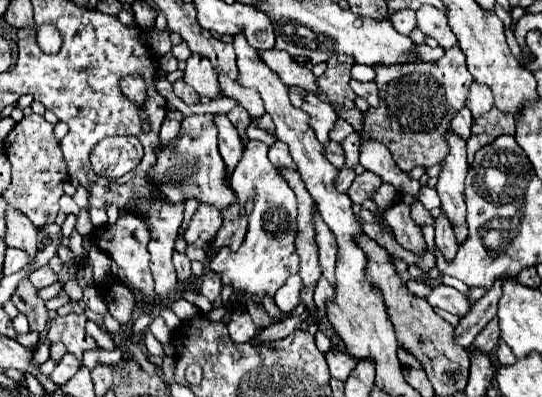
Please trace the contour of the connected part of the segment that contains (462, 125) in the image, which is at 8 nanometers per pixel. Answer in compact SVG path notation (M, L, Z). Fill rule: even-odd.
M463 107L463 109L457 113L457 117L453 117L451 129L453 129L453 133L457 133L457 137L461 137L463 141L467 141L467 139L471 137L471 123L473 123L473 117L471 117L469 109Z

